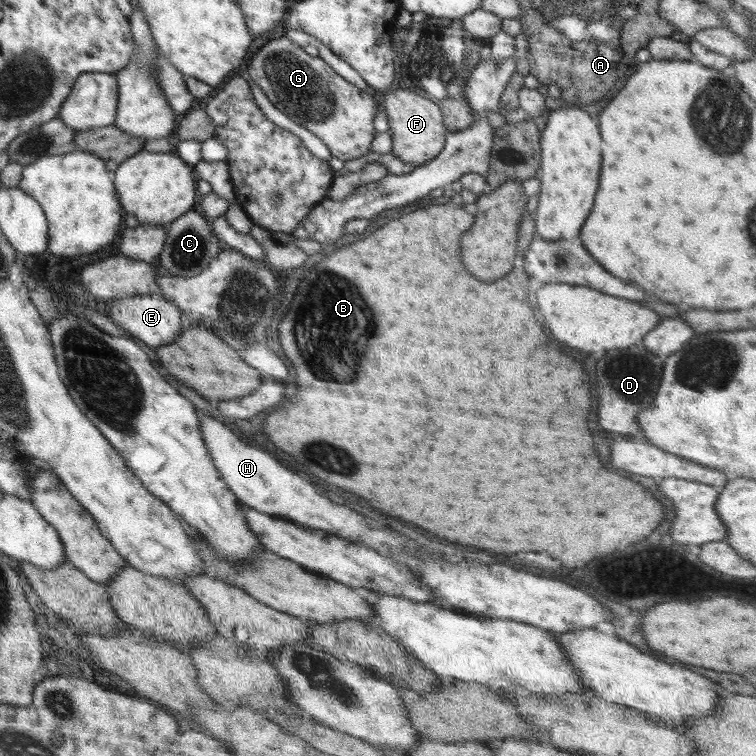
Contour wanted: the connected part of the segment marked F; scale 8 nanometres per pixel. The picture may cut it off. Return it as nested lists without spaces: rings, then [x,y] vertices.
[[[394,89],[385,93],[382,113],[392,130],[392,153],[400,160],[417,166],[430,161],[443,149],[449,130],[444,126],[440,107],[408,89]]]

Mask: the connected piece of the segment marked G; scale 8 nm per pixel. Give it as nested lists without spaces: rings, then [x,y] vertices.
[[[288,37],[272,40],[261,47],[250,60],[247,72],[268,100],[290,121],[321,138],[332,157],[349,161],[371,151],[377,132],[373,125],[377,115],[377,101],[372,97],[373,93],[351,84],[324,60],[309,56]]]

